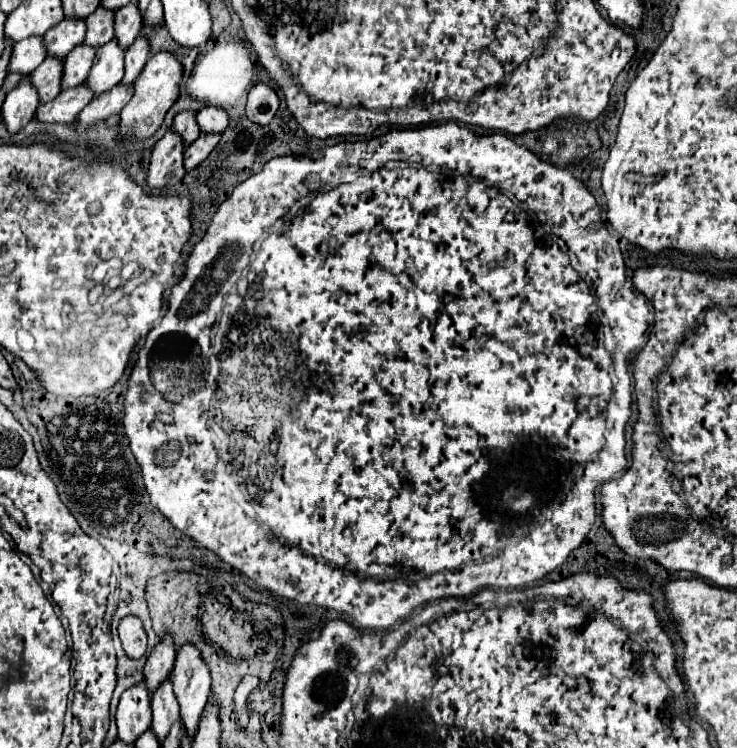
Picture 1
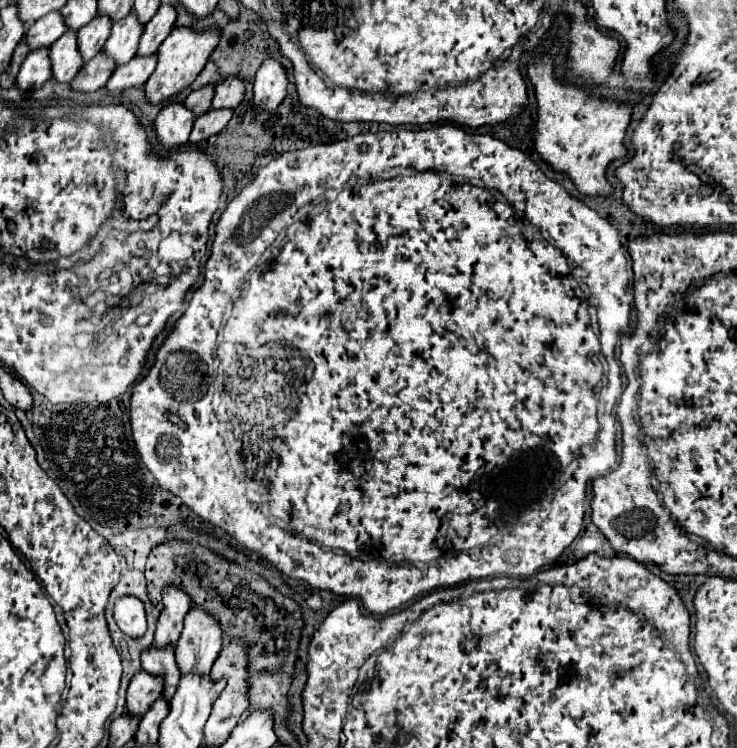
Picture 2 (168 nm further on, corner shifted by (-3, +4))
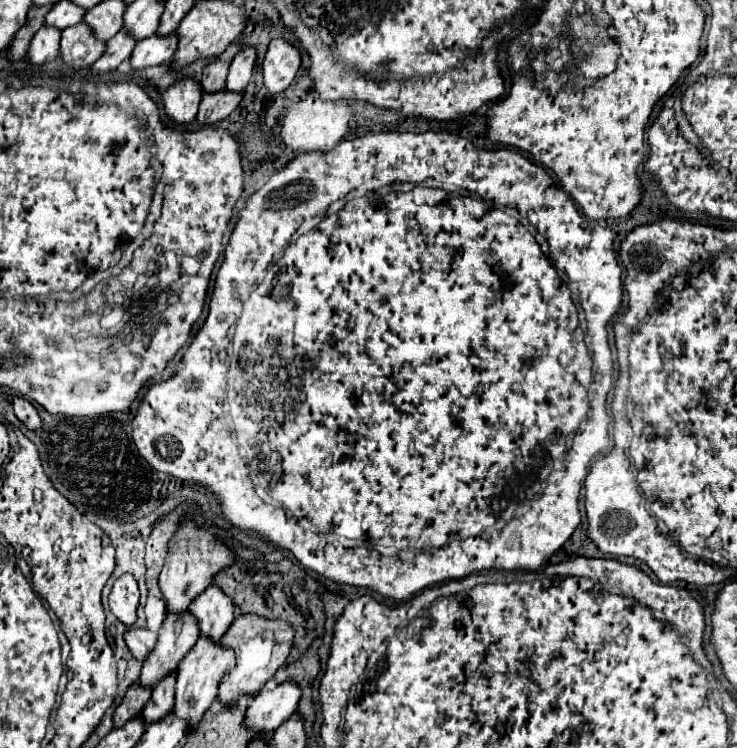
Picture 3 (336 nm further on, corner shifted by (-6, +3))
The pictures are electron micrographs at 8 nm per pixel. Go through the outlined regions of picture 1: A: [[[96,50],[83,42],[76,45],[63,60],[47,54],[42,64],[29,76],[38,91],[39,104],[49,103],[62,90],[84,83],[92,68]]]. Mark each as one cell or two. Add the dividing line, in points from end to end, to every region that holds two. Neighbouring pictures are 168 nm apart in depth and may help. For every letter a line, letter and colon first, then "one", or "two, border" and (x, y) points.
A: two, border (63, 59), (61, 77), (61, 87), (63, 89)

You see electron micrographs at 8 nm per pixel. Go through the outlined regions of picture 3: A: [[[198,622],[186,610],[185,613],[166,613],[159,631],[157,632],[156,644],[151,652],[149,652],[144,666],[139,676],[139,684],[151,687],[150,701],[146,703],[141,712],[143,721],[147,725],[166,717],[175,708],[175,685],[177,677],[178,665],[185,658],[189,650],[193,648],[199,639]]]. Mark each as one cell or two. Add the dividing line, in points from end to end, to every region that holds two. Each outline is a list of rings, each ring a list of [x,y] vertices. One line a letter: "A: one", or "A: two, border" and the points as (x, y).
A: two, border (176, 671), (168, 673), (151, 687)

